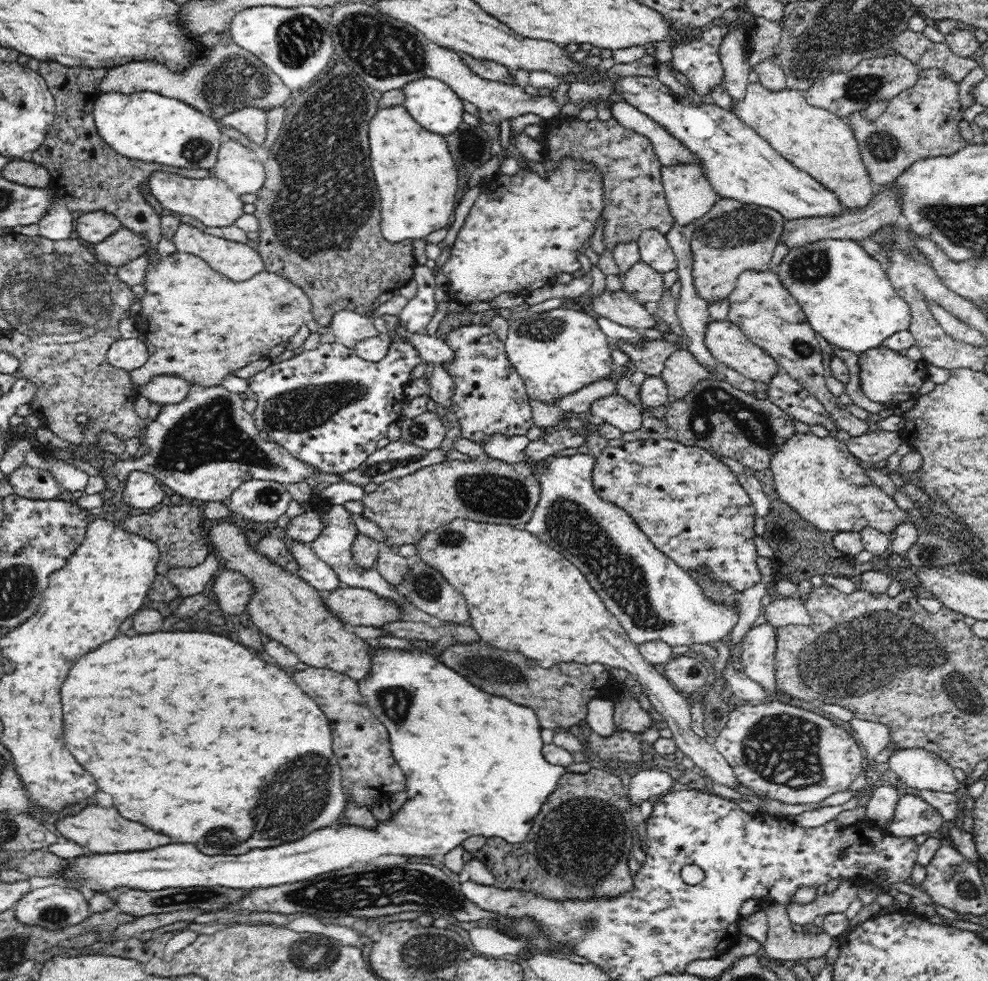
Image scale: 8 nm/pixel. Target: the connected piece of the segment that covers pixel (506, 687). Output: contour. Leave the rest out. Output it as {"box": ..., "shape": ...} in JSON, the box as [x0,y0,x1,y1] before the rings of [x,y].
{"box":[436,641,652,733],"shape":[[[484,641],[469,643],[454,643],[444,648],[436,661],[452,668],[468,682],[476,684],[480,690],[492,696],[504,696],[514,704],[526,706],[536,711],[540,724],[546,730],[554,728],[569,728],[587,720],[588,704],[596,698],[607,698],[613,706],[614,722],[617,730],[642,733],[652,724],[649,713],[640,707],[639,700],[633,693],[622,693],[619,682],[602,664],[558,664],[552,669],[544,669],[533,659],[528,659],[518,652],[506,652],[492,648]]]}

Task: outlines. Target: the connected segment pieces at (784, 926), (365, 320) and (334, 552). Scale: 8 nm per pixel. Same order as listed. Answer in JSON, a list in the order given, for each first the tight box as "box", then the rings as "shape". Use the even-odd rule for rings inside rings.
[{"box":[761,902,833,964],"shape":[[[775,902],[761,908],[767,914],[767,939],[763,944],[766,954],[777,962],[792,964],[798,960],[815,959],[825,955],[833,938],[826,932],[796,933],[792,929],[787,909]]]},{"box":[331,309,379,348],"shape":[[[341,309],[333,316],[331,332],[335,336],[336,343],[354,348],[361,340],[378,336],[379,332],[374,327],[373,321],[367,314]]]},{"box":[310,500,407,612],"shape":[[[317,500],[316,510],[320,512],[320,515],[324,515],[324,521],[327,522],[327,528],[324,532],[310,544],[316,555],[334,569],[342,584],[346,584],[349,588],[358,588],[372,592],[379,598],[384,599],[384,601],[392,603],[399,612],[406,612],[407,596],[403,596],[398,592],[396,584],[388,583],[376,568],[363,568],[353,560],[352,544],[354,544],[354,540],[358,536],[358,531],[354,529],[354,522],[351,522],[352,514],[347,512],[342,504],[327,504],[319,500]]]}]

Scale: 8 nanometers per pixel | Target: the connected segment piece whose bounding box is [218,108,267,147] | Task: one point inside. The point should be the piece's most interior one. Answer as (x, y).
(252, 122)

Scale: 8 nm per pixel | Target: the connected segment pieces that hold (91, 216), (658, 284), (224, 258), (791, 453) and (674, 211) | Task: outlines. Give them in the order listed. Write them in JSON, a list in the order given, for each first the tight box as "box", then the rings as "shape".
[{"box":[75,212,121,244],"shape":[[[88,212],[79,214],[75,220],[75,233],[90,244],[98,244],[118,232],[121,222],[108,212]]]},{"box":[623,260,665,304],"shape":[[[640,260],[625,272],[623,289],[643,304],[656,302],[665,293],[663,273]]]},{"box":[173,224,265,282],"shape":[[[180,224],[176,234],[174,234],[173,242],[179,252],[186,252],[201,258],[210,268],[213,268],[216,272],[223,274],[234,282],[248,280],[252,276],[256,276],[256,273],[265,270],[265,264],[261,256],[247,243],[212,236],[192,228],[189,224]]]},{"box":[770,431,910,535],"shape":[[[797,431],[780,452],[776,452],[770,469],[779,498],[816,529],[835,534],[874,528],[888,535],[903,520],[910,520],[910,515],[870,481],[858,462],[846,444],[832,437],[820,439],[812,433]]]},{"box":[660,165,718,226],"shape":[[[700,165],[662,166],[660,172],[669,211],[680,226],[693,224],[718,200],[717,191],[709,184]]]}]

